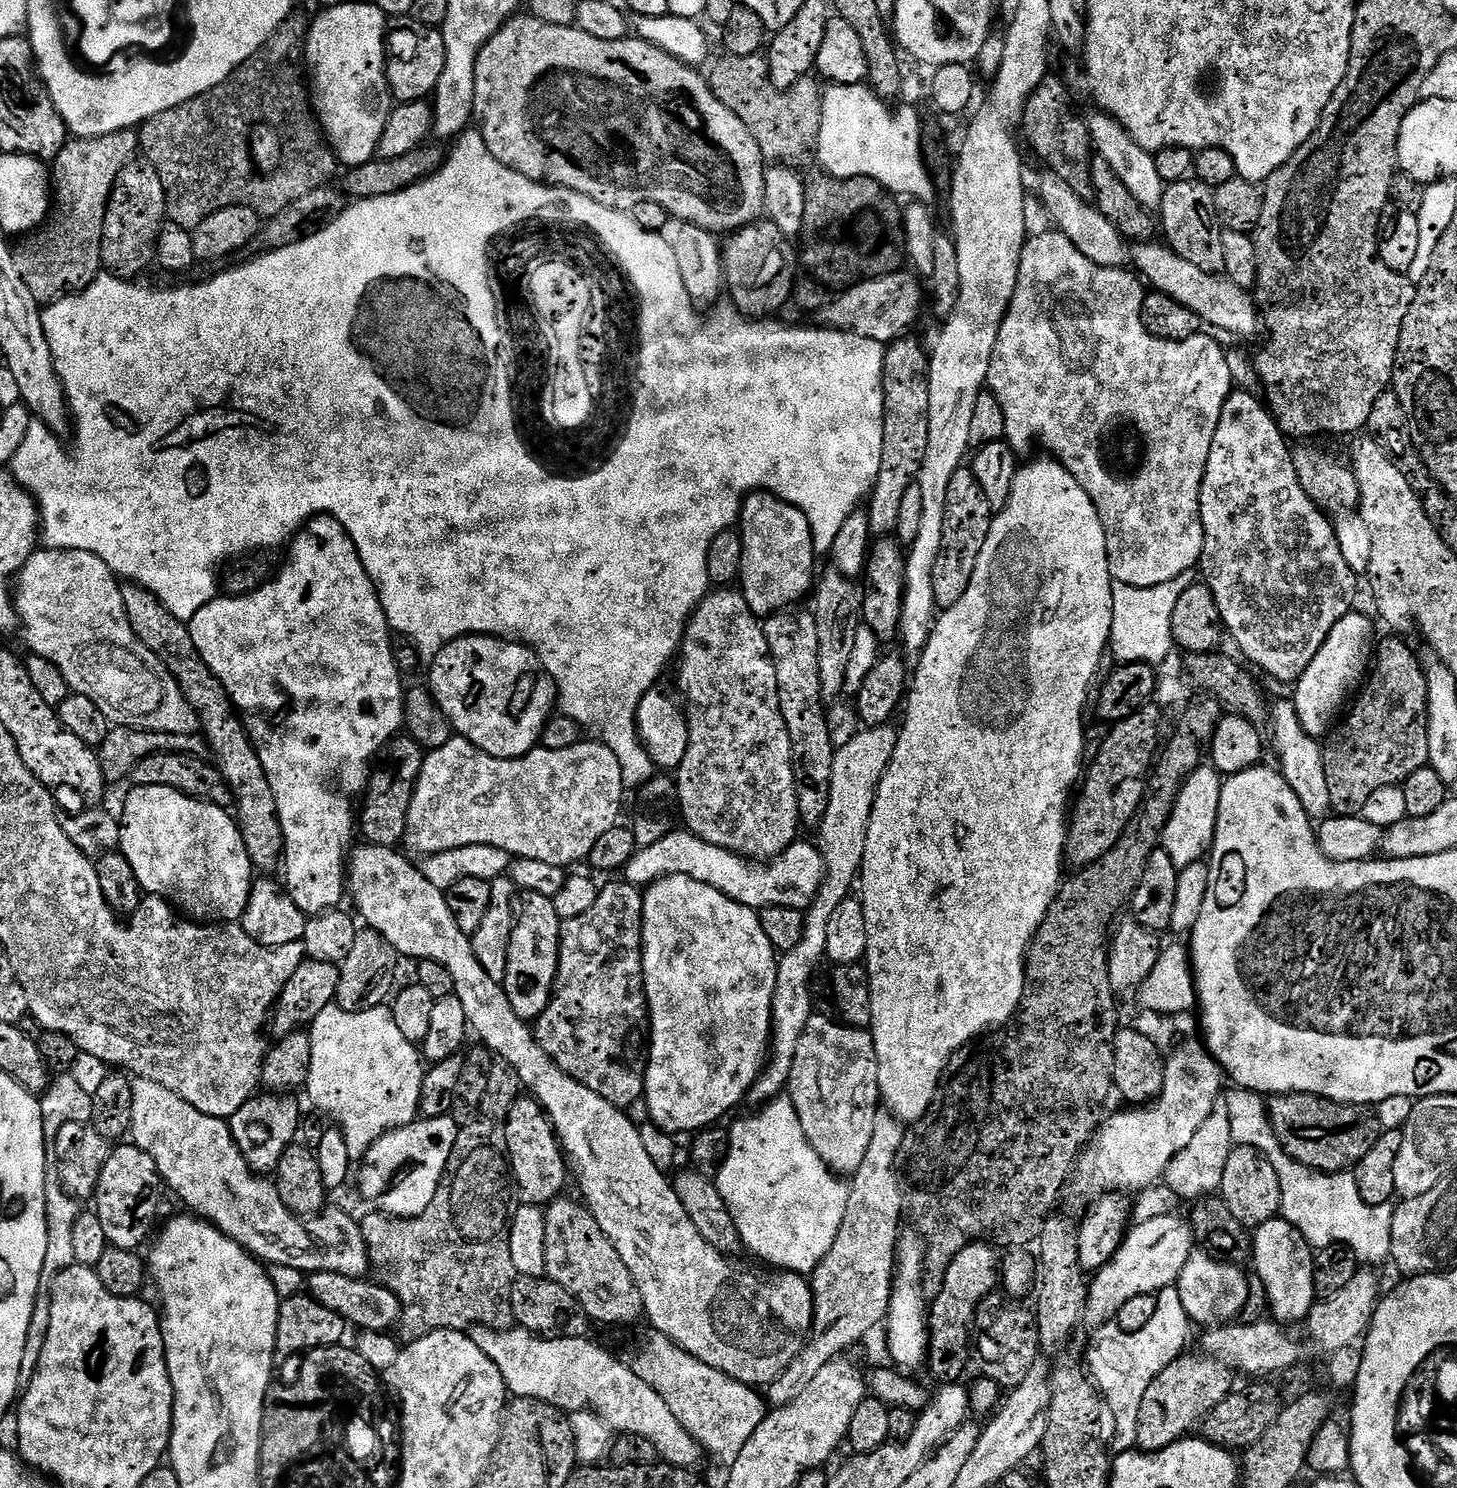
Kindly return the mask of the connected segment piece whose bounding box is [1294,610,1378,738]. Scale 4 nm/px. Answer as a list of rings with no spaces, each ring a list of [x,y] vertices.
[[[1359,610],[1347,612],[1338,622],[1338,626],[1330,630],[1326,642],[1322,642],[1322,650],[1314,654],[1314,662],[1306,666],[1306,670],[1294,684],[1298,722],[1302,722],[1302,730],[1306,730],[1306,734],[1324,738],[1333,731],[1350,697],[1365,683],[1369,675],[1377,640],[1378,635],[1376,636],[1376,628],[1372,625],[1371,618],[1363,616]]]

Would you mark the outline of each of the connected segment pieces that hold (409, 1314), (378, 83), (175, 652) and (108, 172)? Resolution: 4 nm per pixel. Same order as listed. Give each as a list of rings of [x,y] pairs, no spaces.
[[[497,1059],[492,1065],[490,1074],[490,1086],[486,1086],[486,1098],[482,1098],[480,1113],[475,1120],[469,1124],[463,1125],[458,1134],[458,1142],[454,1142],[454,1150],[450,1154],[450,1162],[446,1162],[446,1170],[442,1174],[442,1182],[434,1194],[434,1202],[422,1210],[422,1214],[417,1216],[388,1216],[379,1210],[368,1210],[363,1217],[359,1217],[358,1223],[362,1230],[362,1236],[368,1247],[371,1260],[370,1264],[373,1269],[381,1268],[384,1271],[382,1283],[384,1287],[391,1290],[395,1296],[400,1299],[402,1309],[402,1329],[408,1335],[408,1338],[425,1336],[431,1332],[437,1332],[443,1328],[454,1328],[457,1330],[471,1329],[474,1324],[485,1324],[488,1328],[511,1328],[514,1321],[512,1318],[512,1291],[518,1279],[518,1273],[514,1266],[514,1258],[510,1256],[510,1213],[513,1211],[512,1196],[514,1200],[514,1181],[512,1178],[512,1165],[508,1159],[508,1139],[506,1138],[506,1122],[514,1102],[519,1100],[522,1095],[522,1085],[518,1074],[502,1059]]]
[[[345,2],[342,6],[334,6],[333,8],[324,8],[321,11],[321,16],[311,21],[308,30],[308,50],[306,53],[306,72],[310,77],[310,99],[312,107],[316,113],[317,120],[320,121],[320,127],[328,141],[328,145],[332,147],[332,151],[336,153],[337,161],[345,169],[357,168],[366,162],[377,159],[380,150],[380,139],[386,130],[386,122],[390,118],[394,101],[392,99],[392,92],[388,89],[388,75],[384,69],[384,62],[386,59],[386,13],[378,6],[370,6],[367,2],[360,2],[360,4],[352,4],[352,2]]]
[[[131,582],[123,585],[126,618],[138,634],[138,638],[170,670],[170,674],[180,684],[182,694],[190,702],[190,706],[200,717],[200,728],[210,752],[213,752],[214,763],[220,770],[220,779],[232,787],[232,796],[236,799],[236,816],[242,834],[244,849],[252,859],[252,867],[257,873],[272,874],[276,867],[281,867],[285,855],[284,828],[280,824],[278,806],[274,798],[274,790],[270,790],[270,782],[266,778],[266,770],[256,753],[256,747],[248,736],[243,719],[234,711],[232,699],[226,694],[222,682],[202,662],[202,654],[198,654],[198,646],[194,646],[194,638],[190,638],[190,630],[185,621],[174,618],[170,610],[147,588]]]
[[[125,130],[99,136],[93,140],[79,138],[69,139],[56,155],[50,168],[54,203],[49,211],[47,221],[35,232],[29,232],[15,245],[12,257],[18,266],[18,274],[22,274],[22,282],[30,286],[30,294],[41,302],[60,300],[64,296],[72,296],[75,292],[90,286],[101,275],[102,238],[104,237],[104,219],[108,209],[108,199],[114,190],[114,182],[118,182],[118,174],[127,164],[133,163],[140,152],[140,133],[136,130]]]

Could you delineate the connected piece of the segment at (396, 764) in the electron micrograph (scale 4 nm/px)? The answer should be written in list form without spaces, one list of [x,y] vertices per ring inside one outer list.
[[[407,734],[393,739],[390,752],[391,748],[392,761],[385,766],[384,772],[373,771],[368,780],[368,791],[362,797],[362,807],[358,812],[359,835],[364,835],[363,839],[367,843],[377,844],[383,848],[396,848],[403,845],[412,795],[422,774],[426,755],[425,749],[421,748],[419,742]]]

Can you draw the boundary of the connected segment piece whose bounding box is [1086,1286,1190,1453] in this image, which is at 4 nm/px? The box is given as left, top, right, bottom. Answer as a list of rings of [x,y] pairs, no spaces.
[[[1173,1286],[1164,1288],[1157,1296],[1158,1310],[1154,1310],[1154,1318],[1150,1318],[1147,1326],[1137,1332],[1122,1330],[1114,1322],[1103,1324],[1095,1329],[1092,1349],[1088,1352],[1087,1371],[1092,1383],[1100,1390],[1100,1395],[1108,1403],[1110,1424],[1116,1427],[1117,1453],[1127,1452],[1137,1447],[1138,1413],[1142,1411],[1142,1398],[1146,1398],[1146,1390],[1150,1390],[1150,1382],[1166,1370],[1174,1361],[1185,1355],[1188,1344],[1188,1328],[1190,1321],[1186,1314],[1186,1306],[1182,1306],[1182,1298]]]

